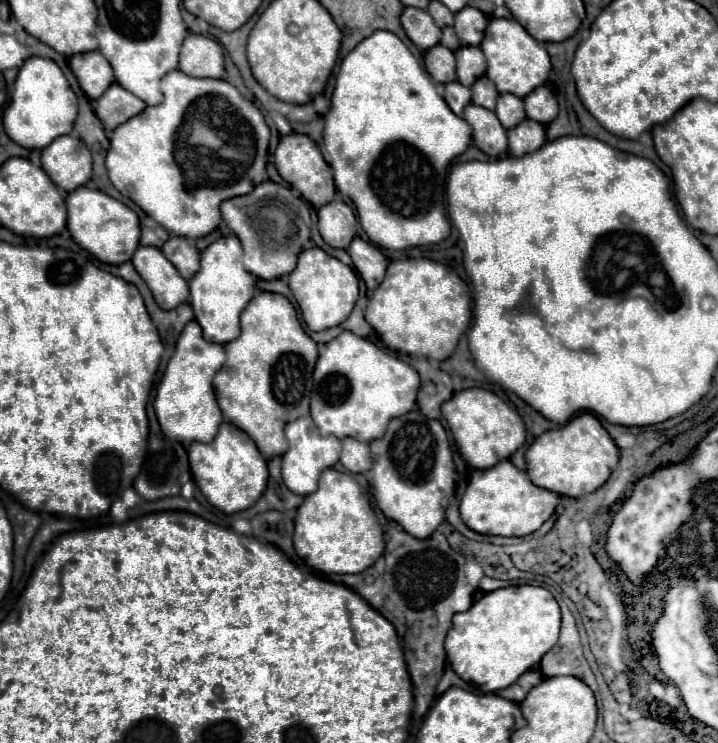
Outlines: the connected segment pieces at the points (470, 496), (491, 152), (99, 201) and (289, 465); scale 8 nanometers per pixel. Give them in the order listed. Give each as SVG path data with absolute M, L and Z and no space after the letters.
M500 460L500 464L474 470L470 484L460 500L460 516L468 528L480 534L496 536L528 536L536 532L556 510L560 496L552 490L532 484L524 470L518 470L510 460Z
M468 104L464 108L464 120L472 126L474 144L488 156L504 156L508 152L506 130L492 110Z
M86 186L76 188L76 192L70 192L66 196L66 208L68 230L80 248L106 264L122 264L132 258L132 252L138 248L140 240L140 224L134 210L110 198L108 194L100 190L90 190Z
M302 416L302 418L294 420L294 422L288 422L284 432L286 432L290 448L282 456L282 480L288 486L288 490L294 492L294 494L300 494L300 496L312 494L318 488L320 472L324 468L332 468L338 462L338 454L340 454L342 444L340 444L340 440L336 436L328 436L328 438L320 436L318 428L314 426L310 416Z

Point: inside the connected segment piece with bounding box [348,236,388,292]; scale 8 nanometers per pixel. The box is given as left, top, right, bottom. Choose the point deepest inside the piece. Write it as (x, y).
(371, 264)

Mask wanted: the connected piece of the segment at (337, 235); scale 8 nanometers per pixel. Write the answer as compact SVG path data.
M332 200L318 210L318 230L332 248L348 248L356 234L354 210L342 200Z

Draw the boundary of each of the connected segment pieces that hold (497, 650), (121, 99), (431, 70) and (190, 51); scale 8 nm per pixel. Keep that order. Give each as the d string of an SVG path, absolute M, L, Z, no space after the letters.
M506 586L494 592L486 592L478 598L470 610L460 612L452 620L452 628L446 634L446 652L452 670L466 682L474 682L482 692L498 692L514 684L526 670L540 664L542 656L556 644L560 632L560 606L556 598L540 586Z
M112 84L104 96L100 96L96 100L96 106L94 106L94 112L96 116L102 120L104 128L108 130L114 130L116 126L124 124L128 118L136 116L138 110L144 110L146 104L136 98L132 92L124 90L120 84Z
M442 44L432 46L424 54L424 64L428 74L434 78L434 82L454 82L456 80L456 66L454 66L454 54L452 50L444 48Z
M188 34L180 50L180 70L196 78L222 78L224 56L220 44L200 34Z

